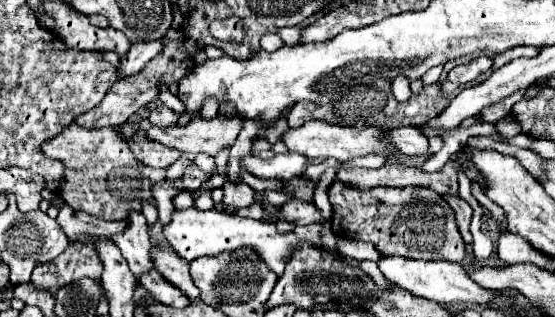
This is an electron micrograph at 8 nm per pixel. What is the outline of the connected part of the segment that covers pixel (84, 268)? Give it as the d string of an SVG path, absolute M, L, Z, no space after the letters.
M72 242L70 248L62 252L62 256L34 268L30 282L34 284L34 288L46 290L54 296L60 288L84 276L100 280L100 274L102 274L102 260L98 260L98 252L94 252L94 248L90 246L80 246L78 242Z

